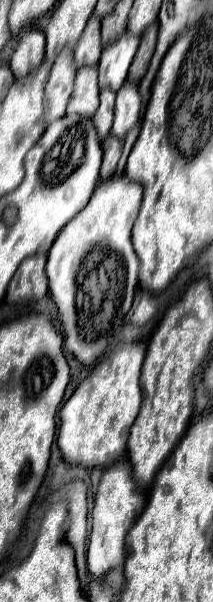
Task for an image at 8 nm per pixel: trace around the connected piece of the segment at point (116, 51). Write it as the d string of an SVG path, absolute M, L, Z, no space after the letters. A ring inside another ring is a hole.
M125 32L119 36L113 44L103 48L101 60L99 60L99 86L119 90L123 82L127 80L127 70L131 66L131 60L137 52L139 38Z

